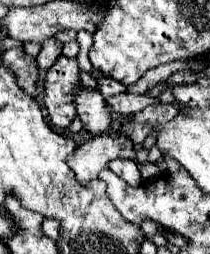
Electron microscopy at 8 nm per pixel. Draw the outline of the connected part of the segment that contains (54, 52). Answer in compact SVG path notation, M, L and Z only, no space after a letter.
M55 37L43 41L43 43L41 43L41 51L39 51L39 55L37 55L37 65L39 65L39 69L51 67L51 63L55 63L55 59L61 55L61 47L63 47L63 45L61 45Z

